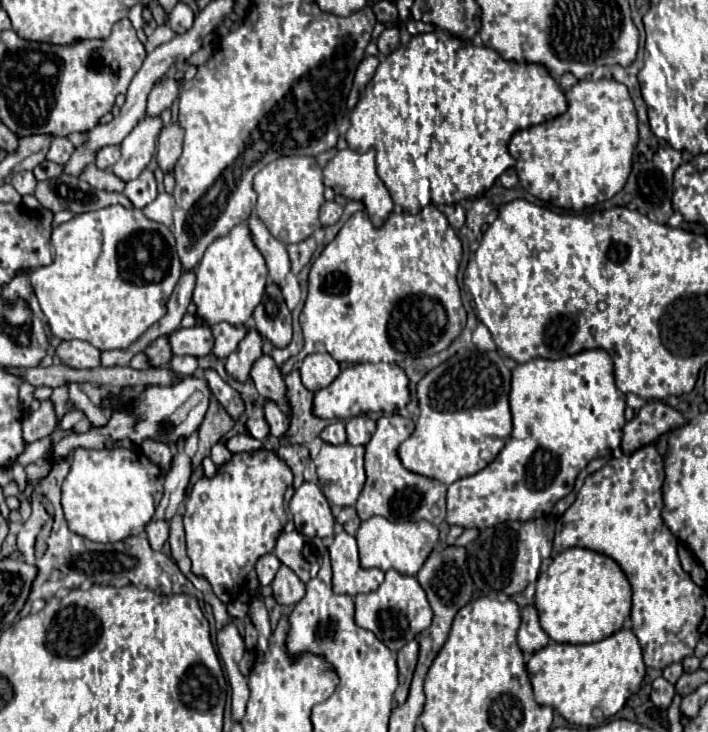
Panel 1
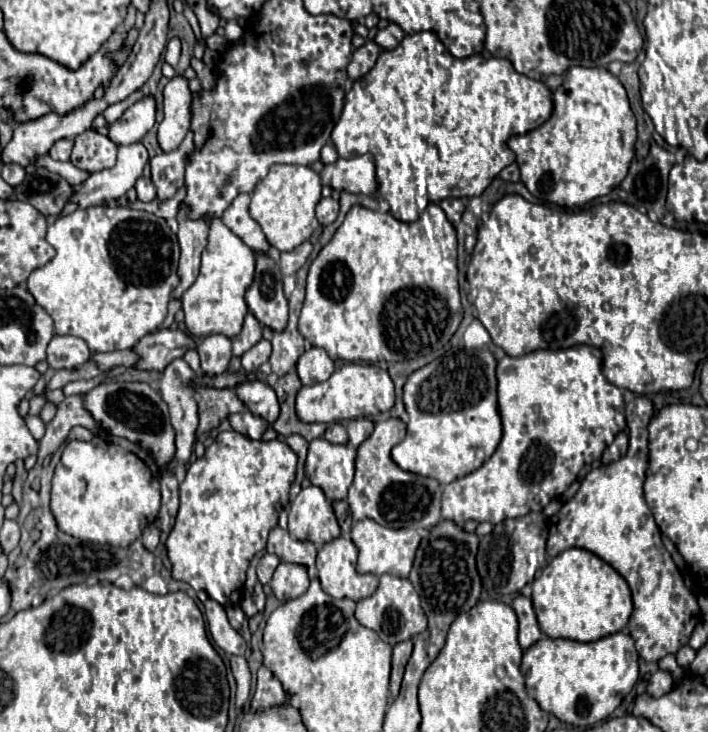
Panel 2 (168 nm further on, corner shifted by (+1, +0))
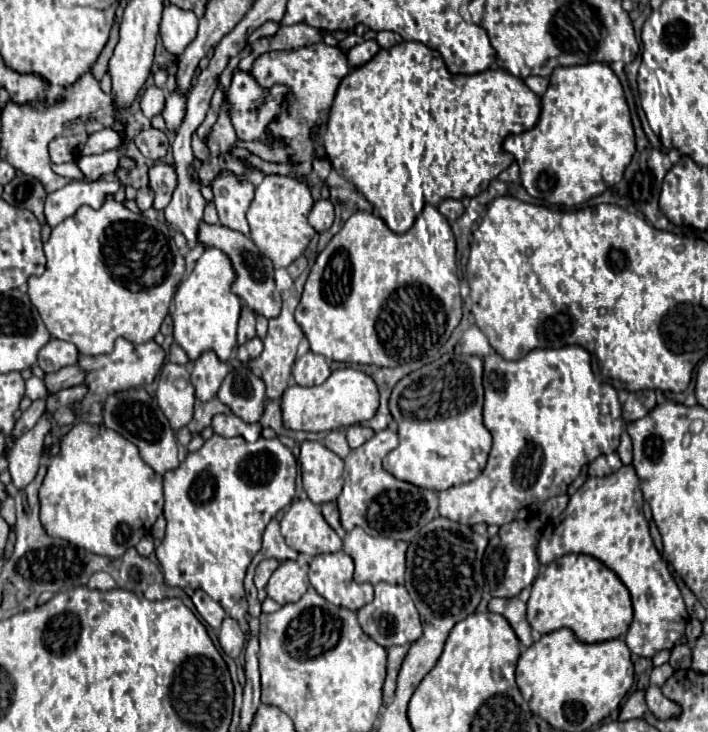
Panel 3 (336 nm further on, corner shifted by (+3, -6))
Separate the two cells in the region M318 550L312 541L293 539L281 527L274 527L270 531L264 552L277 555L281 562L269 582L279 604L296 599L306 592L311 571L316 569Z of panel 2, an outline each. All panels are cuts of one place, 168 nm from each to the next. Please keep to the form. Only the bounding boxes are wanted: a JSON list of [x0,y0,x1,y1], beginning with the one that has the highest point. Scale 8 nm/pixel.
[[264,526,319,571],[269,563,311,603]]

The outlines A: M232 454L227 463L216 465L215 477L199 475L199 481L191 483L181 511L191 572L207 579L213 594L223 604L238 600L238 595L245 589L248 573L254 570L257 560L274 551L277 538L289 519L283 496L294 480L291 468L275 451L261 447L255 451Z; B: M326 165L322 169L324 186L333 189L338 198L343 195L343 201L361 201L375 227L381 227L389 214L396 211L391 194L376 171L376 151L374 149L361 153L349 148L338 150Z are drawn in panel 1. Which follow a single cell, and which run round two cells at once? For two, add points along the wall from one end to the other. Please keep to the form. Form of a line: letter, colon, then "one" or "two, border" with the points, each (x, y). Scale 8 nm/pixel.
A: one
B: one

